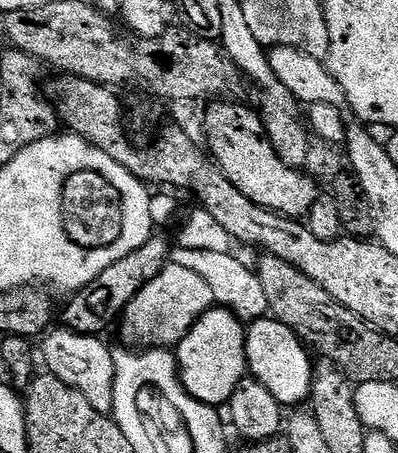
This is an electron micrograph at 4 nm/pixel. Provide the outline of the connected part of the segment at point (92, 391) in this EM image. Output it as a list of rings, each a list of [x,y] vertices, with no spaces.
[[[68,330],[50,331],[44,337],[45,340],[45,360],[43,356],[43,364],[46,364],[48,371],[55,378],[59,378],[72,388],[77,388],[87,398],[87,402],[91,402],[91,406],[95,406],[95,410],[106,414],[112,413],[113,410],[113,391],[115,390],[115,378],[117,371],[115,370],[115,362],[113,361],[113,348],[104,344],[101,336],[84,336],[78,332],[70,332]]]

